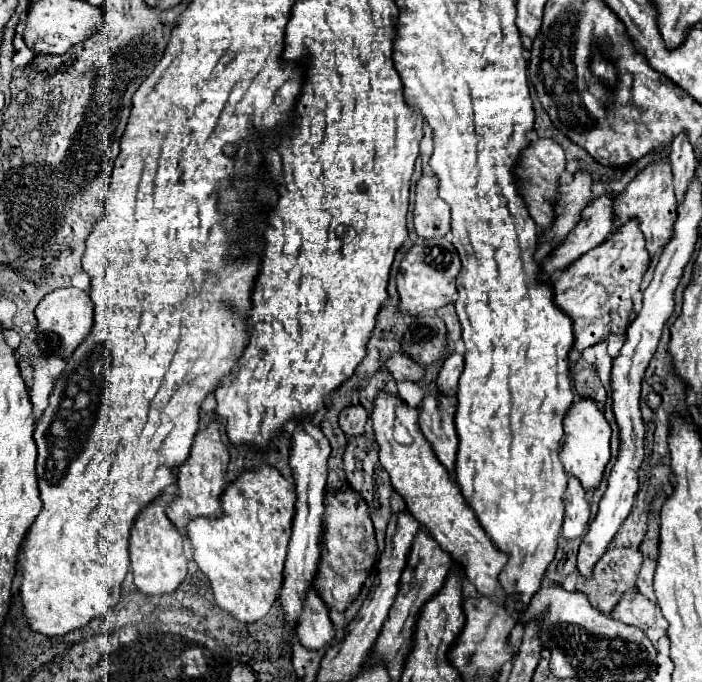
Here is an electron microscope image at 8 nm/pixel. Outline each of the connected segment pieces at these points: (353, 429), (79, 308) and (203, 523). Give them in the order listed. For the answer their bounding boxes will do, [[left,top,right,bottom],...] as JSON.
[[339,406,369,436],[35,288,93,360],[187,464,295,624]]

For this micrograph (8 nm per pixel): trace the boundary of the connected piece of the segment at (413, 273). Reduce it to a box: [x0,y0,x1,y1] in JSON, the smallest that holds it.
[397,242,461,316]

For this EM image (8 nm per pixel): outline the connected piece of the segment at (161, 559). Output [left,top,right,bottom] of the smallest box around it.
[129,492,187,594]

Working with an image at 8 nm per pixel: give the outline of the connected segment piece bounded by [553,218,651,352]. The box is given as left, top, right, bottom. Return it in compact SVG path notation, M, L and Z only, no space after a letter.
M635 218L623 224L609 240L601 242L581 258L577 258L553 284L557 306L567 312L573 320L575 344L579 352L587 346L597 344L609 332L623 334L629 324L629 314L633 312L633 294L641 290L645 272L649 270L649 252L645 248L645 238L639 230Z

